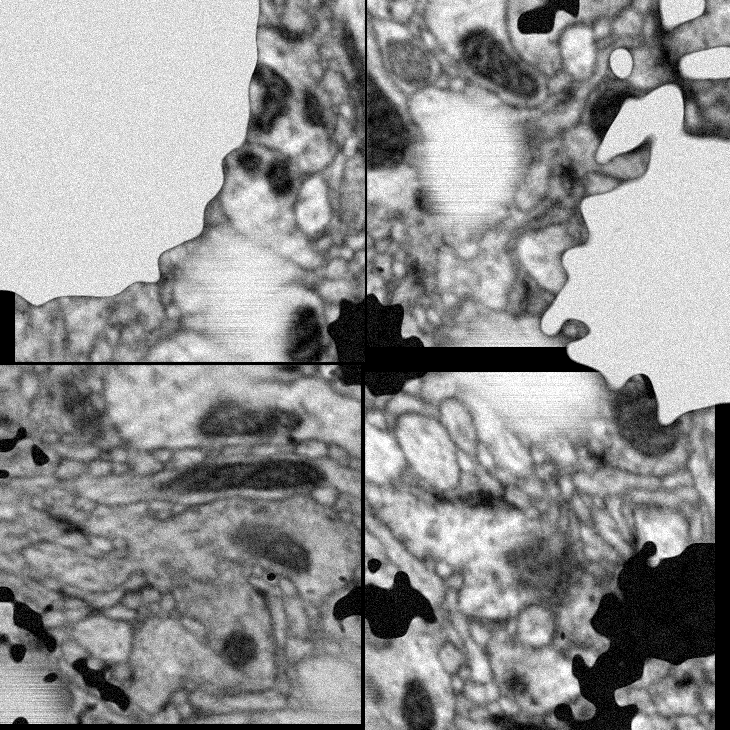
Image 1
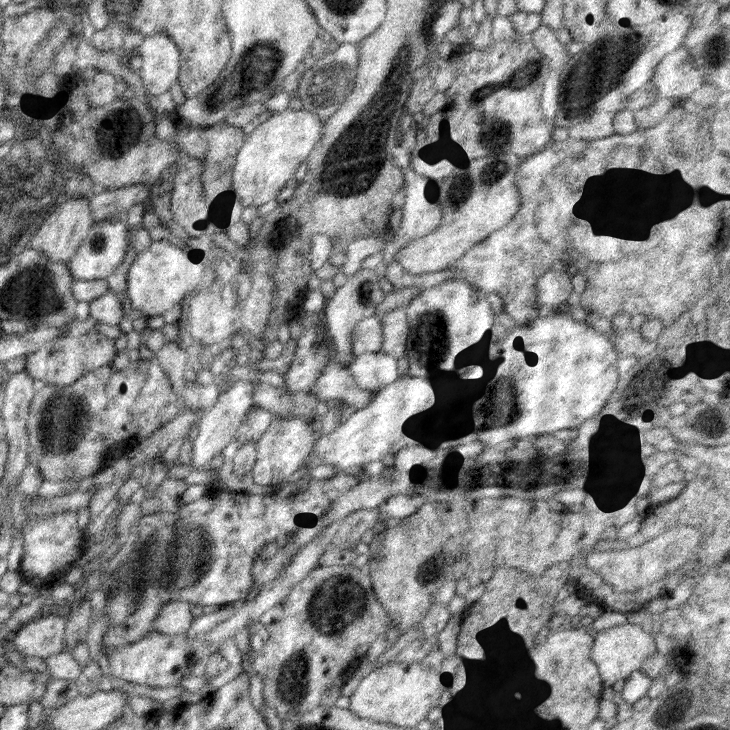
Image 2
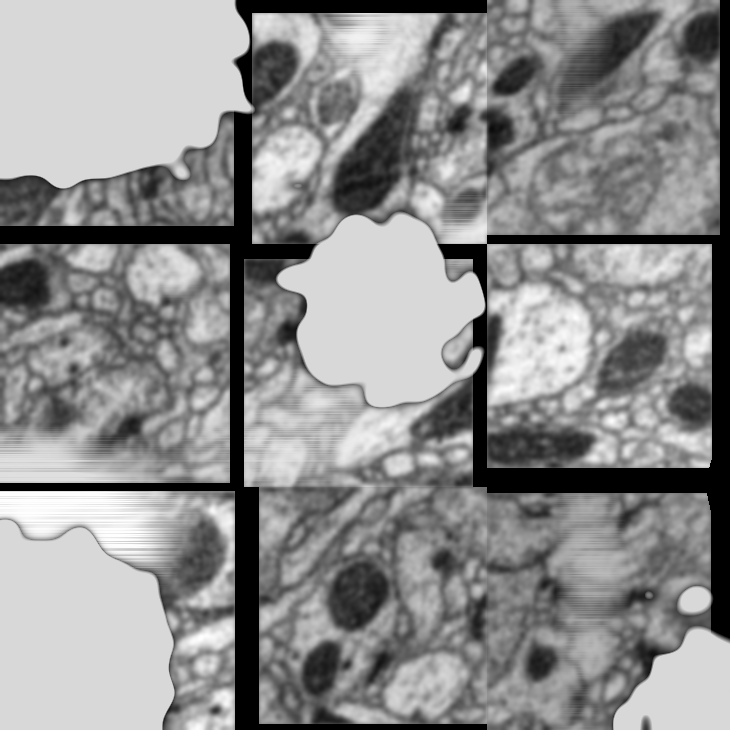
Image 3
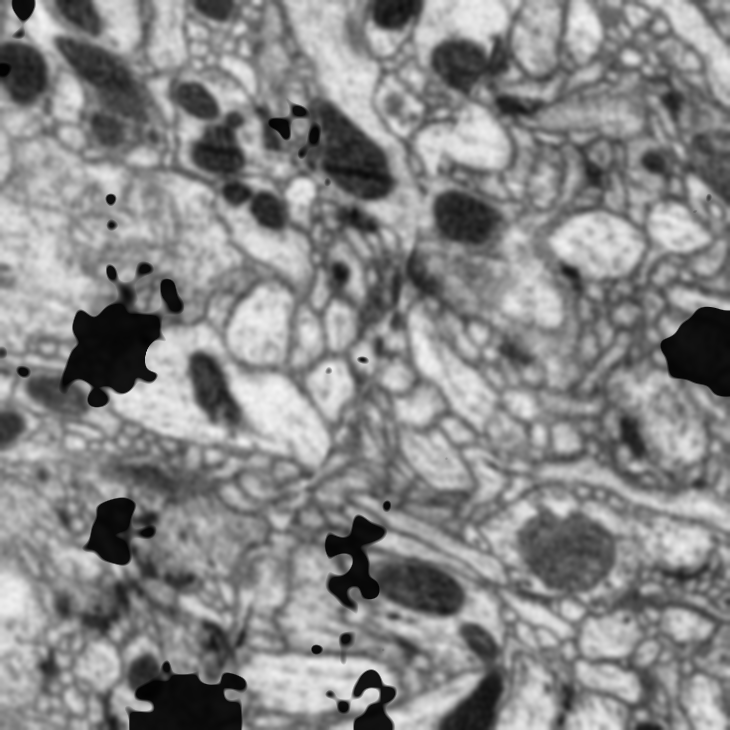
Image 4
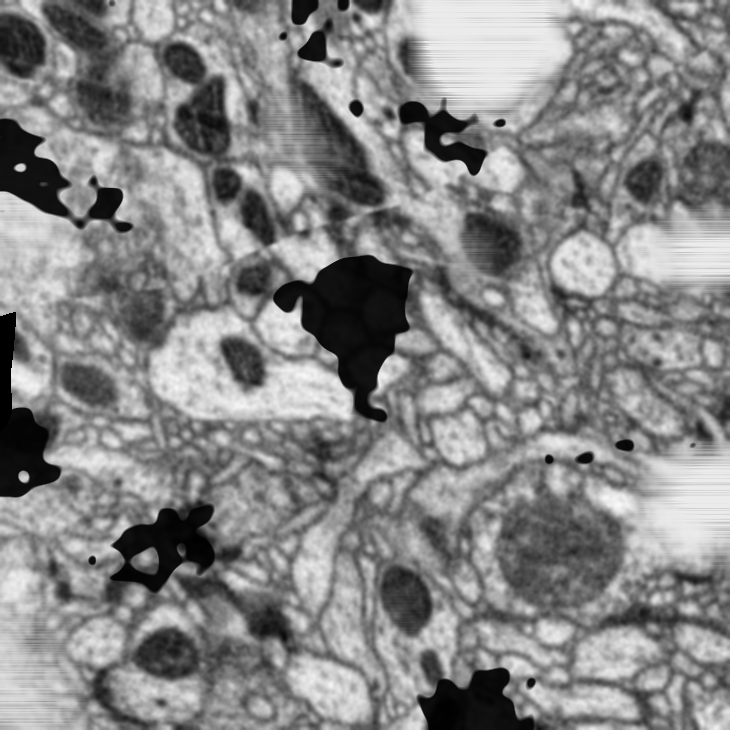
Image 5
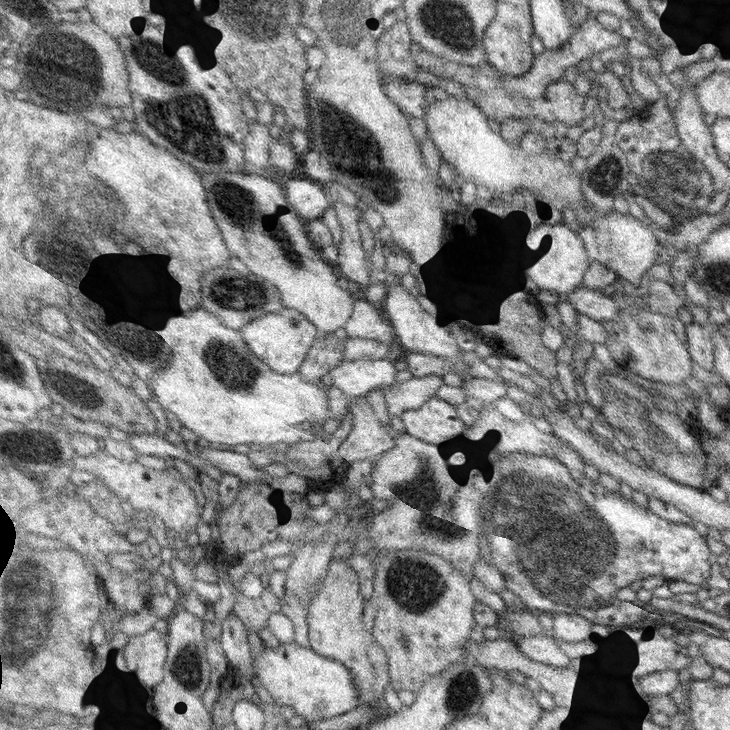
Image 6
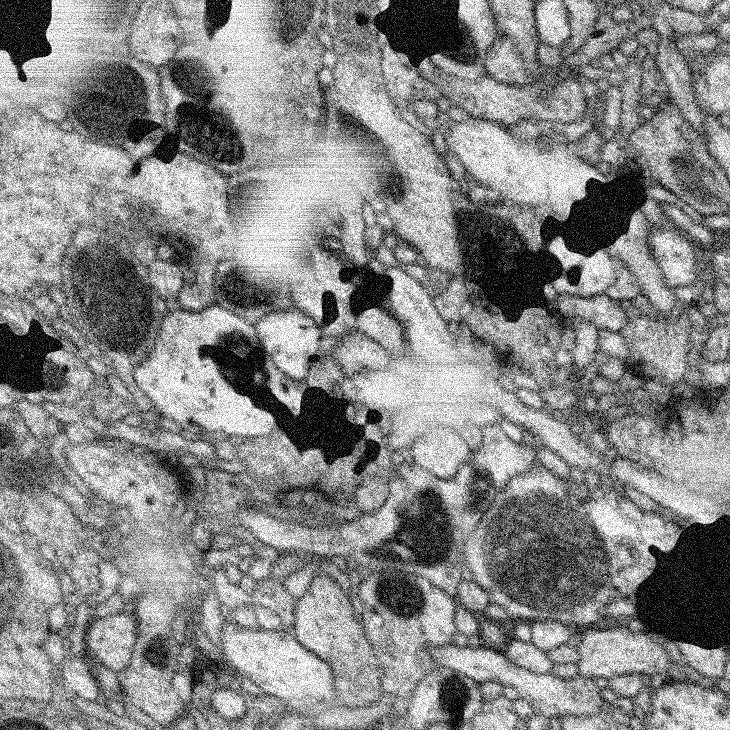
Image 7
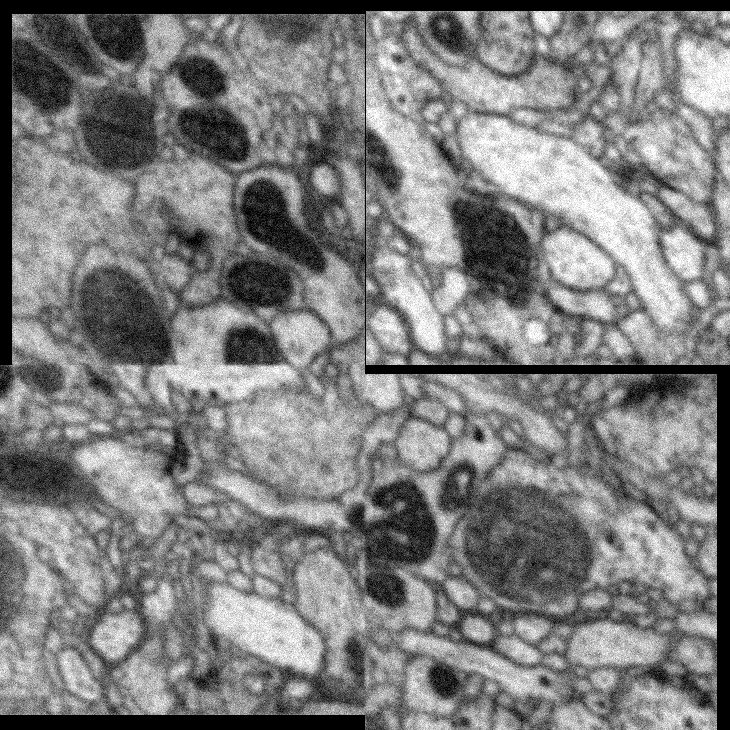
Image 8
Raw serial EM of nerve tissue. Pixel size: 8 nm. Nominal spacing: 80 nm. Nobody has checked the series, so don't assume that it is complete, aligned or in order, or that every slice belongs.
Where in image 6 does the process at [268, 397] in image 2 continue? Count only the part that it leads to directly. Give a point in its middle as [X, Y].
[409, 395]

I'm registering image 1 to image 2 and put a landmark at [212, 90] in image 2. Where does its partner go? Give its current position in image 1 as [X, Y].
[523, 72]

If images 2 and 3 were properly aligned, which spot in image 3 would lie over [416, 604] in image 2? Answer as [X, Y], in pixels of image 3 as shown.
[435, 595]

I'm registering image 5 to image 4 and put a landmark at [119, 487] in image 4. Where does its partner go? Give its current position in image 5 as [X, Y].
[157, 481]

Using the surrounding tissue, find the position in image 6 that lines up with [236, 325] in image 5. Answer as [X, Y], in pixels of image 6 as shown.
[217, 336]

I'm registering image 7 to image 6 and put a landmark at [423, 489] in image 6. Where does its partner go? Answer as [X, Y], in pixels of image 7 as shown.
[435, 528]

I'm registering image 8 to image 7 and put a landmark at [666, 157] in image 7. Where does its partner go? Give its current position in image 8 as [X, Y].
[664, 152]

